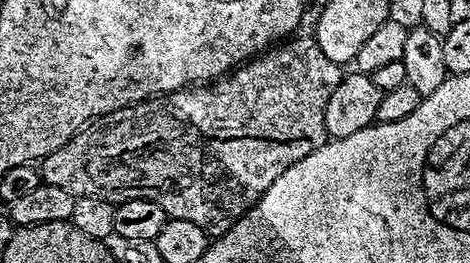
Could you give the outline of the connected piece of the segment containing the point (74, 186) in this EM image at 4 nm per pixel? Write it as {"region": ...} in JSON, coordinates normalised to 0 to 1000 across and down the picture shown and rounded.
{"region":[[[617,141],[577,175],[555,209],[543,209],[538,224],[523,228],[494,270],[483,270],[466,300],[449,300],[445,316],[389,331],[387,342],[362,346],[355,361],[330,361],[323,376],[300,376],[294,392],[274,388],[266,399],[245,403],[228,437],[215,437],[213,449],[198,452],[194,468],[172,483],[143,544],[128,551],[128,567],[102,582],[96,605],[87,608],[85,662],[91,696],[119,703],[126,719],[153,734],[160,757],[213,749],[245,779],[283,757],[332,764],[332,779],[340,779],[340,795],[349,795],[355,825],[383,840],[417,840],[417,856],[426,856],[426,871],[434,871],[438,894],[462,901],[485,886],[485,871],[494,871],[494,856],[502,856],[502,840],[511,840],[511,825],[519,825],[519,810],[528,810],[528,795],[536,795],[536,779],[545,779],[545,764],[553,764],[553,749],[570,719],[570,703],[579,703],[579,688],[587,688],[587,673],[596,673],[596,658],[604,658],[604,643],[613,643],[630,612],[655,597],[655,582],[681,567],[698,536],[689,475],[689,414],[698,399],[698,369],[706,369],[706,338],[715,338],[715,323],[723,323],[732,270],[721,243],[698,232],[698,217],[689,217],[689,186],[681,186],[681,171],[666,141],[634,144]]]}

